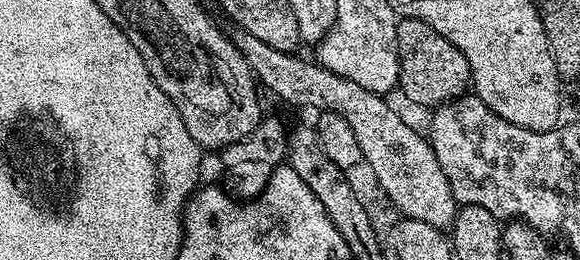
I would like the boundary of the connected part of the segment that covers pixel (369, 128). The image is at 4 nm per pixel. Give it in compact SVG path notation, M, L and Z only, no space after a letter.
M234 25L231 28L231 31L228 31L230 42L244 57L244 61L254 72L255 80L265 90L267 87L276 98L283 99L284 102L291 103L294 107L315 107L315 112L318 113L331 111L344 117L344 121L348 121L352 134L356 136L356 142L360 144L360 153L365 166L370 166L370 171L374 174L379 189L390 198L390 203L399 211L397 213L399 216L424 221L424 225L432 225L433 227L453 228L460 204L455 201L452 185L448 185L448 177L444 177L444 169L440 169L440 161L436 161L436 153L432 149L429 138L423 132L421 135L416 128L409 127L386 104L387 100L383 96L356 85L356 81L348 81L344 77L334 75L328 69L324 69L317 61L310 60L309 63L306 59L297 59L299 57L297 54L272 49L268 45L264 45L264 41L252 37L252 33L248 33L242 27Z

